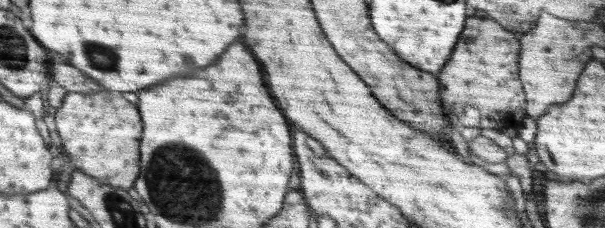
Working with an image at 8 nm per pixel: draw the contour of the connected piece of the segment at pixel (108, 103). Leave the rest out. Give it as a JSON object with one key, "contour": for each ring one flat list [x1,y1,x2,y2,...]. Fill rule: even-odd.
{"contour":[[108,90,96,94,68,94,58,112,58,128,64,138,64,146,78,168,126,190,136,186,136,180,142,172,140,142,144,134,144,120,134,102]]}

